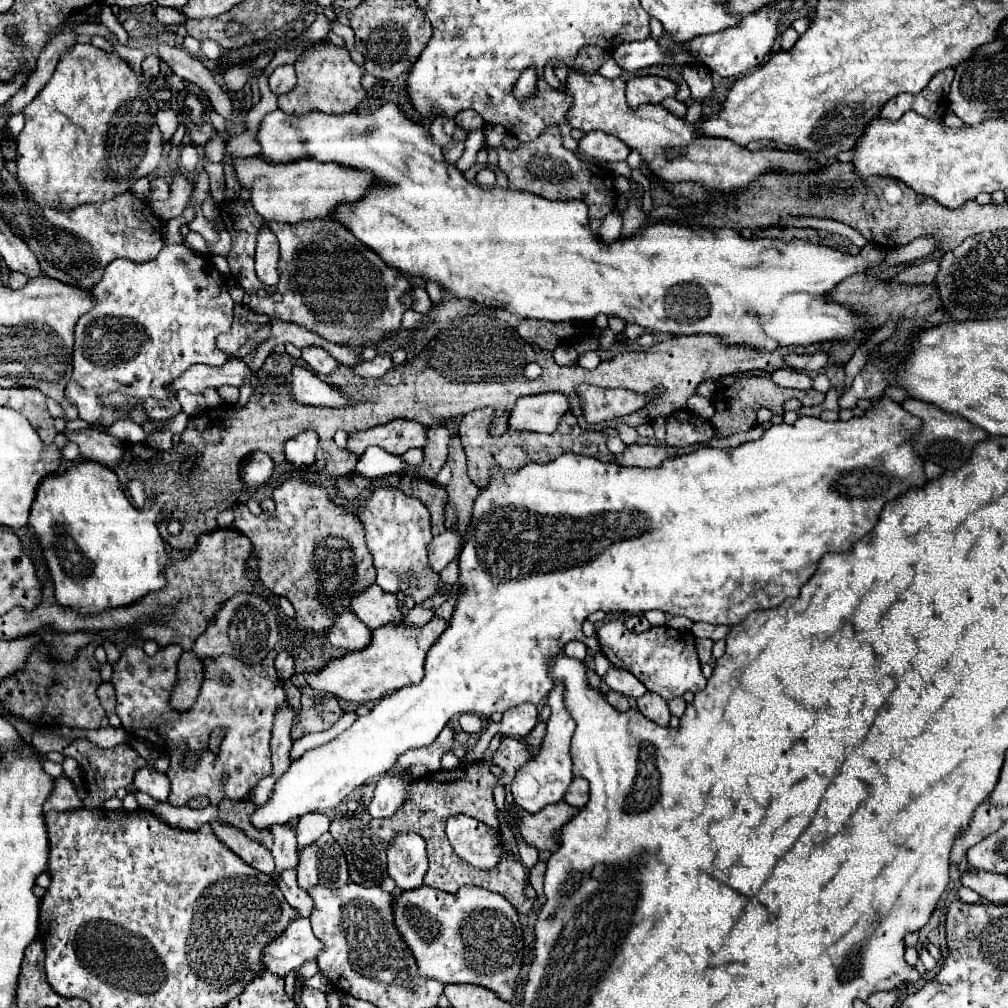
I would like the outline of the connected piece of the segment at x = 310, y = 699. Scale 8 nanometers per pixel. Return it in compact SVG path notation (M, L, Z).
M304 687L300 691L302 691L302 713L292 727L292 739L300 739L302 735L312 731L326 731L342 717L344 711L340 709L338 701L332 695L326 695L326 699L316 701L310 687Z

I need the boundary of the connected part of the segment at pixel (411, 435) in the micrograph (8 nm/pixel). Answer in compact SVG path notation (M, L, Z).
M394 419L394 421L388 421L386 425L376 425L366 431L350 433L346 449L356 455L362 455L366 447L378 445L388 453L400 455L412 447L424 447L428 439L426 431L428 429L418 421Z

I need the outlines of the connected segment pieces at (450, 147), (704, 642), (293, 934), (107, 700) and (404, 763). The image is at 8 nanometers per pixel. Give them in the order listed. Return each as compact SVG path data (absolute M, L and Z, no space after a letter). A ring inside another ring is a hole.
M450 141L450 143L444 147L444 155L446 155L446 159L452 161L452 163L456 163L462 153L464 153L464 141Z
M698 639L698 655L700 655L702 663L712 661L712 645L714 645L714 641L710 641L710 639Z
M294 919L288 929L272 941L264 955L264 967L266 971L286 977L288 973L296 971L306 961L316 961L322 953L324 945L316 939L310 927L310 919Z
M102 683L96 693L98 693L98 699L100 699L102 707L106 709L106 715L108 715L110 725L112 727L120 727L120 719L116 715L116 695L114 695L112 683Z
M444 727L432 745L424 747L424 749L406 751L406 755L400 755L398 765L402 769L410 769L412 765L426 765L428 771L438 771L440 769L440 757L452 749L452 735L454 735L454 731L450 727Z

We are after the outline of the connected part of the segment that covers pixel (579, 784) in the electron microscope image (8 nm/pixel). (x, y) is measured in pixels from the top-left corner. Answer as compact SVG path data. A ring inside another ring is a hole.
M574 777L566 795L564 795L564 801L572 807L584 807L586 801L588 801L588 781L582 779L582 777Z

